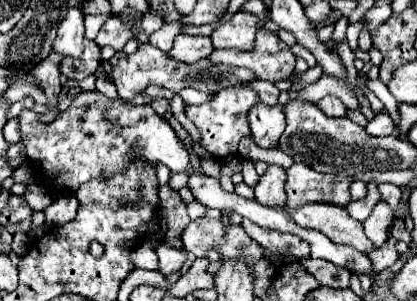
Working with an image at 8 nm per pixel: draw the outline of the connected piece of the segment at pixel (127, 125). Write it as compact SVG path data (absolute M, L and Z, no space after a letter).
M82 91L76 95L72 105L58 115L58 119L54 123L42 125L36 117L38 115L34 111L24 109L20 113L20 133L22 133L22 143L26 145L28 159L36 163L36 173L38 173L40 181L44 181L46 185L66 189L66 191L76 191L80 185L84 185L86 181L90 181L94 177L102 177L102 175L112 177L120 171L126 171L130 155L144 157L152 165L162 161L172 173L180 173L180 171L190 173L188 187L202 205L206 205L210 209L220 209L220 211L234 209L236 213L240 213L242 217L246 217L250 221L256 219L254 223L260 227L274 229L280 233L298 235L310 243L312 259L326 259L338 267L348 267L358 275L370 273L370 259L364 253L360 253L352 247L336 245L320 231L300 227L298 223L294 223L290 219L290 215L284 209L262 207L256 201L240 197L238 193L228 193L220 187L220 183L216 179L204 175L202 171L196 171L190 165L188 153L180 145L174 129L150 105L136 107L122 99L112 101L98 91L92 91L92 93Z

